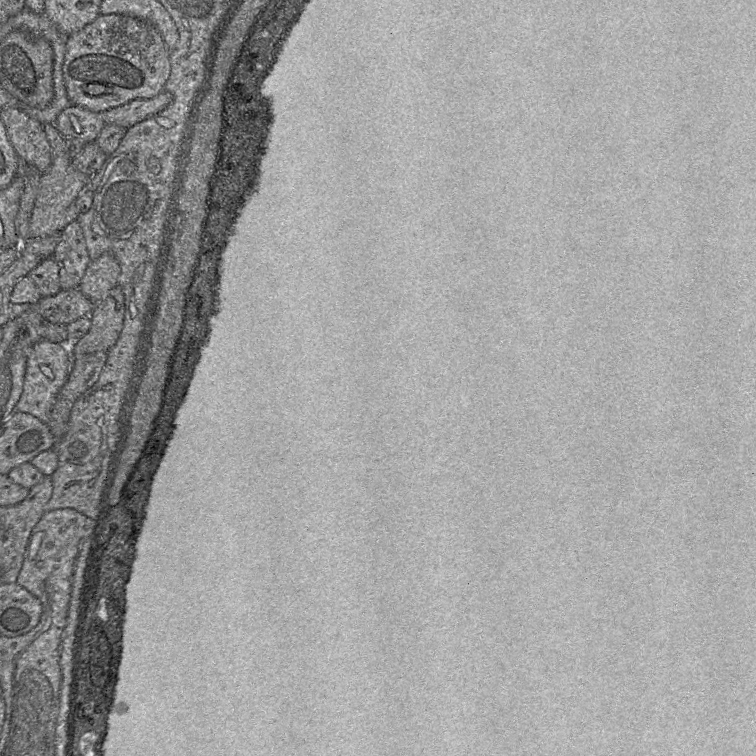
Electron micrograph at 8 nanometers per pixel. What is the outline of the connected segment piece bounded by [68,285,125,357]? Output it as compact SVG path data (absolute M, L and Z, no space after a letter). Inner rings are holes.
M119 285L112 288L90 313L91 328L82 338L69 342L72 357L108 352L118 340L125 314L124 294Z

